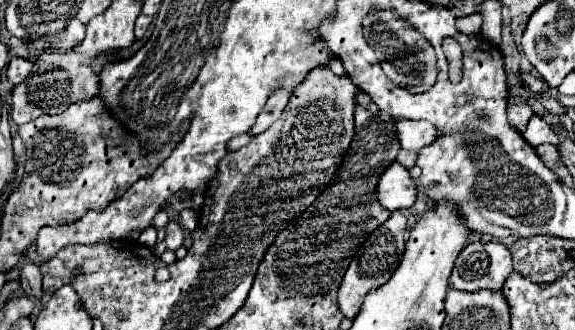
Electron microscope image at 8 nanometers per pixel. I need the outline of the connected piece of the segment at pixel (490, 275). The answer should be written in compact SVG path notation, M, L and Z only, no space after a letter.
M472 242L466 244L458 254L450 276L450 286L464 292L476 292L484 288L502 290L512 270L510 250L504 244Z

